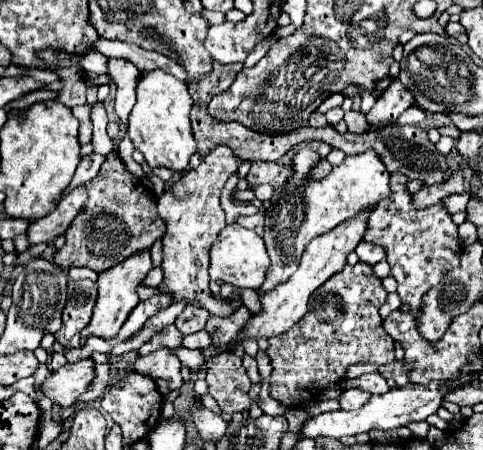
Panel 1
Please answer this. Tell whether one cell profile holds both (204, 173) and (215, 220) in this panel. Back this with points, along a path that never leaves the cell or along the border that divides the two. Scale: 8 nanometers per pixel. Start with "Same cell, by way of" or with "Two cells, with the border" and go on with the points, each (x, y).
Same cell, by way of (203, 211)

